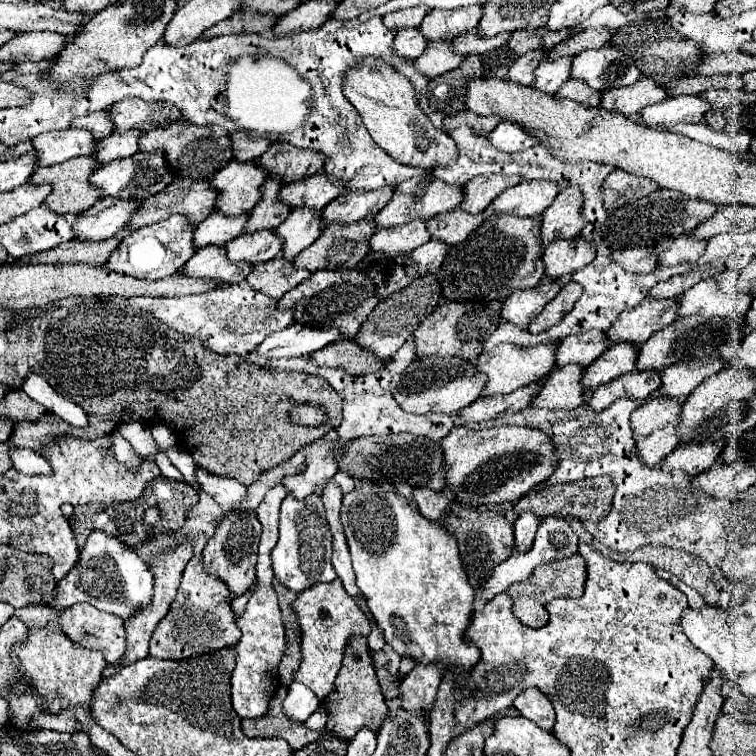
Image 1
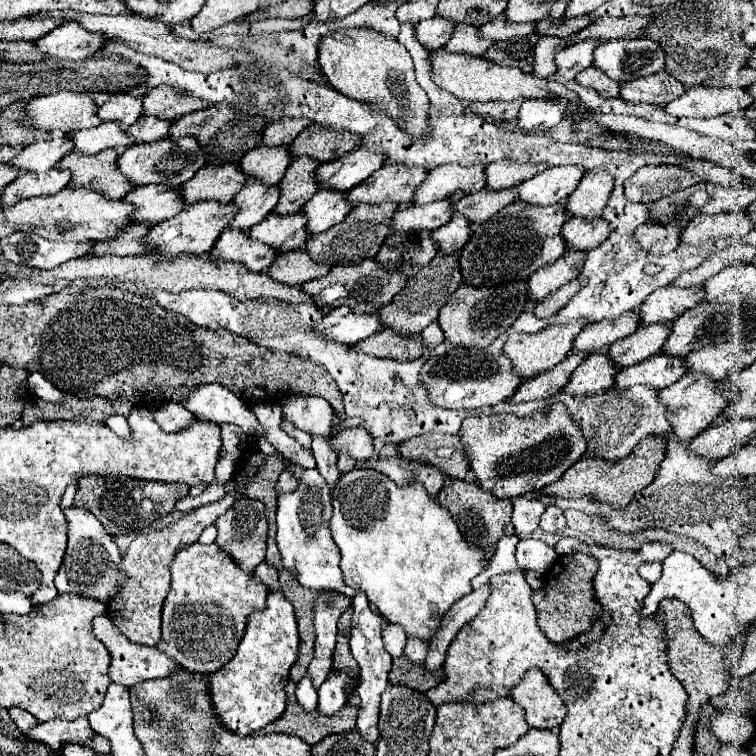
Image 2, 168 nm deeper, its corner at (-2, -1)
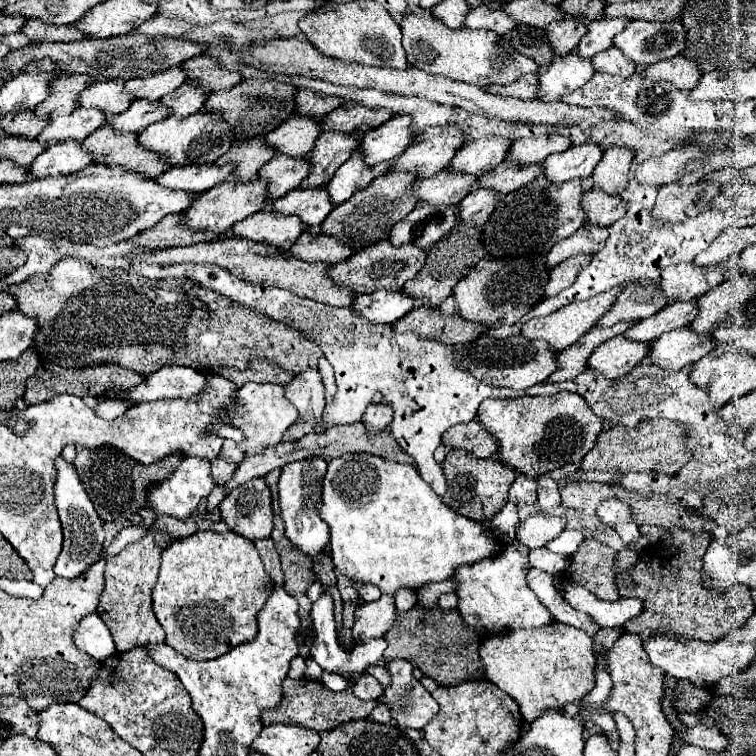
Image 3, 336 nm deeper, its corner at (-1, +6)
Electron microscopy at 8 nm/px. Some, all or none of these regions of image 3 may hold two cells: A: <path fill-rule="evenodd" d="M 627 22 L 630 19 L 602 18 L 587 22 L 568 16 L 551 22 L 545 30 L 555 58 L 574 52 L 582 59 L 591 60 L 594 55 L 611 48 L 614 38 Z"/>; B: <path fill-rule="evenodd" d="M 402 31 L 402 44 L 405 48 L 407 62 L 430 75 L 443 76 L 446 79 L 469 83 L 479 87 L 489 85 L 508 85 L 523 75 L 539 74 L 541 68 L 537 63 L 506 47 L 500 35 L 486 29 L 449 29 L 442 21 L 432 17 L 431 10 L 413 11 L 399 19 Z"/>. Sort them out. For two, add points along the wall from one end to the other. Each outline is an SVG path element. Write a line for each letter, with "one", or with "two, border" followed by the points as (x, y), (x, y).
A: two, border (587, 22), (585, 24), (586, 31), (576, 44), (574, 51)
B: one

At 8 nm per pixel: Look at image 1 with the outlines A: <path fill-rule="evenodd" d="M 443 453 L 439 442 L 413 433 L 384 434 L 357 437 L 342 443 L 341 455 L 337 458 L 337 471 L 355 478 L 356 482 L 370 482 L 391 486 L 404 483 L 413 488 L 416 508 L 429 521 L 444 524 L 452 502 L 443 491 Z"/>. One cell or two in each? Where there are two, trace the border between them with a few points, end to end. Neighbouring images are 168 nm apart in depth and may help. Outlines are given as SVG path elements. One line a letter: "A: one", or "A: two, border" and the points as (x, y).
A: two, border (413, 488), (425, 486), (428, 489), (441, 492)

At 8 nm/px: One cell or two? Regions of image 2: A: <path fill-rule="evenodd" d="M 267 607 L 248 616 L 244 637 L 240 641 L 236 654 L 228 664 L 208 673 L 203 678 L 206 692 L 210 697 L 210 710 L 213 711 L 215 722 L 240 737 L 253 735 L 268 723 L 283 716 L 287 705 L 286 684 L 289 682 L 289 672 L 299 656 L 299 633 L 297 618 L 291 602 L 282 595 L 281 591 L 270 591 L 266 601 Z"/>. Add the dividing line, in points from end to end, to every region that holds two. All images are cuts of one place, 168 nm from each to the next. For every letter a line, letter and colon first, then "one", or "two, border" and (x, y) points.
A: one

